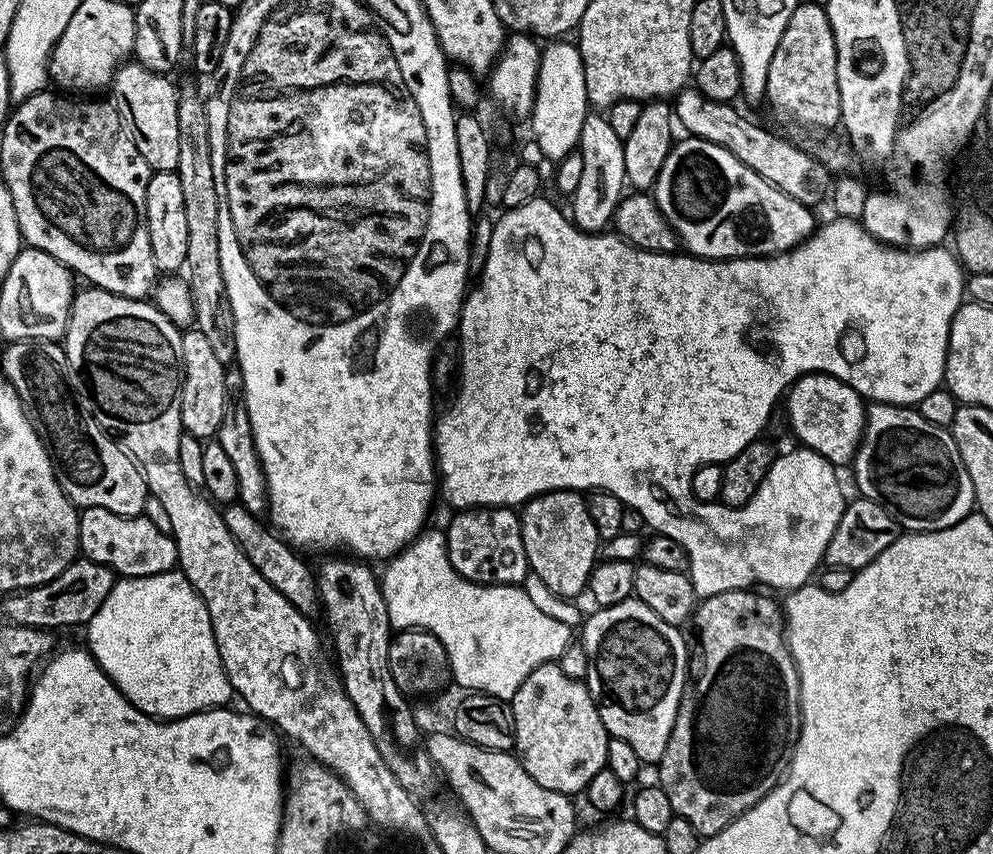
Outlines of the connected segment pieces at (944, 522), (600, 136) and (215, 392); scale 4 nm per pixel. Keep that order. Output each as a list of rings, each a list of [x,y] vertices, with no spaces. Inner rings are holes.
[[[875,402],[867,405],[864,436],[857,447],[855,468],[859,495],[882,505],[900,523],[901,529],[937,532],[973,515],[974,486],[951,431],[926,422],[915,407]]]
[[[590,110],[582,124],[577,151],[582,158],[582,173],[581,181],[570,198],[570,218],[583,232],[600,234],[609,227],[616,207],[624,196],[623,188],[626,188],[627,183],[624,144],[611,129],[607,117],[599,111]]]
[[[192,326],[182,335],[182,379],[180,382],[180,413],[185,433],[202,442],[208,442],[215,437],[226,406],[226,385],[224,373],[226,365],[214,354],[210,341],[202,330]]]

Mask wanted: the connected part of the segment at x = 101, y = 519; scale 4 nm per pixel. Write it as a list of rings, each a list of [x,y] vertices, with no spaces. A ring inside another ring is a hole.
[[[85,508],[80,512],[78,538],[83,559],[111,568],[120,578],[162,574],[173,571],[178,564],[176,544],[171,535],[158,530],[158,526],[154,526],[154,522],[150,522],[142,514],[119,516],[110,510]]]

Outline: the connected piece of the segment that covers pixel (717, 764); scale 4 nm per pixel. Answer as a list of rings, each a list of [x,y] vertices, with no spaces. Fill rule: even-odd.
[[[739,588],[722,594],[714,594],[697,603],[690,621],[691,627],[696,627],[696,645],[693,643],[690,648],[688,679],[684,681],[684,693],[680,699],[678,714],[674,718],[674,730],[670,730],[666,750],[658,765],[658,771],[660,771],[658,783],[662,790],[666,790],[666,798],[670,798],[673,813],[686,818],[686,822],[694,826],[694,830],[701,838],[718,834],[746,810],[753,808],[766,794],[770,794],[770,790],[776,788],[787,773],[800,737],[800,675],[796,669],[796,659],[792,657],[788,649],[784,614],[777,601],[775,604],[770,597],[763,596],[760,592],[763,591]]]

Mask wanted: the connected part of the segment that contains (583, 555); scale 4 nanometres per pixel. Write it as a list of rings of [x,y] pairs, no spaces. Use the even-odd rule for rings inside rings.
[[[573,488],[550,490],[527,500],[518,515],[531,575],[542,578],[542,582],[562,598],[575,601],[580,598],[576,596],[583,597],[602,552],[602,541],[590,518],[590,510],[586,510],[585,497]]]

